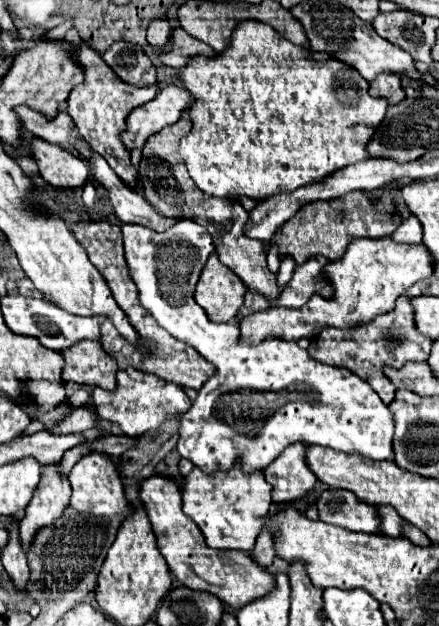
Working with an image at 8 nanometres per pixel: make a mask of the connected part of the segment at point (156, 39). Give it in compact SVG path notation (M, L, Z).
M153 20L147 30L147 42L159 50L163 50L169 44L171 26L167 20Z

